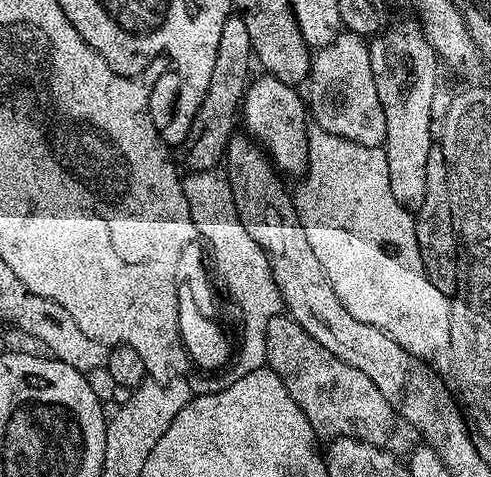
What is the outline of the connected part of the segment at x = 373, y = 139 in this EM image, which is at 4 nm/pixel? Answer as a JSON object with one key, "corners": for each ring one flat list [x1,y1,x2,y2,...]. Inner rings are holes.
{"corners":[[341,32,330,44,315,51,312,68,308,71,306,106,319,129,334,136,342,136,354,144,383,146,387,137,386,112,382,100,378,100,378,88,374,88,374,72,370,72,369,43,361,35]]}

